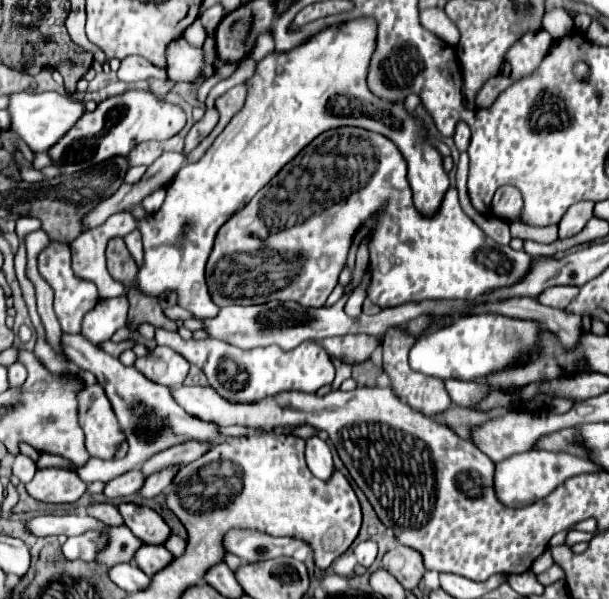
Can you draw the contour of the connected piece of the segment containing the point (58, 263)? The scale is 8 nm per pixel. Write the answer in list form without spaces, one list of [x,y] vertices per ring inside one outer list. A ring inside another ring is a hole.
[[[363,16],[327,26],[301,46],[295,46],[295,50],[269,52],[267,58],[257,62],[255,74],[247,80],[247,102],[241,112],[233,116],[199,162],[185,164],[177,172],[157,212],[141,220],[129,212],[113,214],[105,224],[75,238],[71,250],[69,244],[51,242],[39,254],[39,273],[54,291],[53,308],[61,330],[67,334],[80,333],[83,316],[97,302],[97,290],[99,298],[127,294],[127,288],[107,272],[105,246],[113,236],[129,234],[135,228],[143,236],[143,266],[137,272],[135,286],[145,296],[175,292],[177,304],[199,320],[217,316],[219,306],[213,304],[205,284],[205,264],[217,230],[293,160],[301,148],[331,128],[357,126],[393,140],[407,160],[407,180],[413,190],[415,208],[423,216],[435,214],[450,187],[448,173],[443,170],[443,156],[429,144],[425,122],[409,114],[403,102],[389,104],[369,92],[367,68],[375,52],[375,36],[375,18]]]

